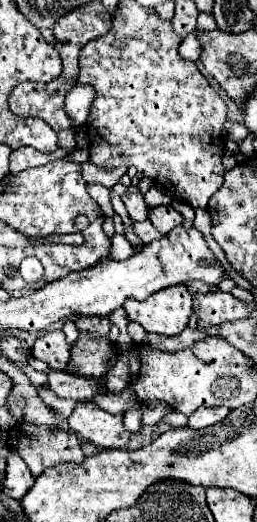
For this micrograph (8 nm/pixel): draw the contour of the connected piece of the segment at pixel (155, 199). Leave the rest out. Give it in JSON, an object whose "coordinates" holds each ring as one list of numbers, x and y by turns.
{"coordinates":[[152,186,145,195,143,195,146,205,150,207,156,207,159,205,169,205,172,202,172,197,166,191,158,188,157,186]]}

